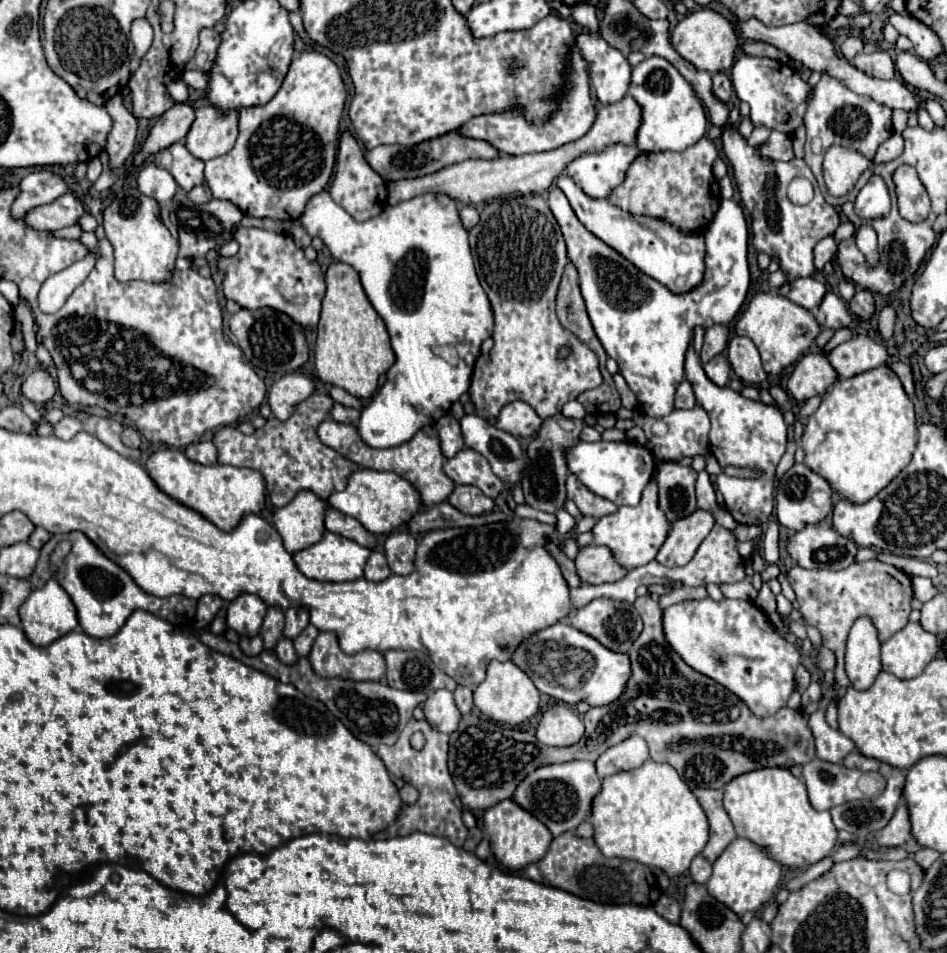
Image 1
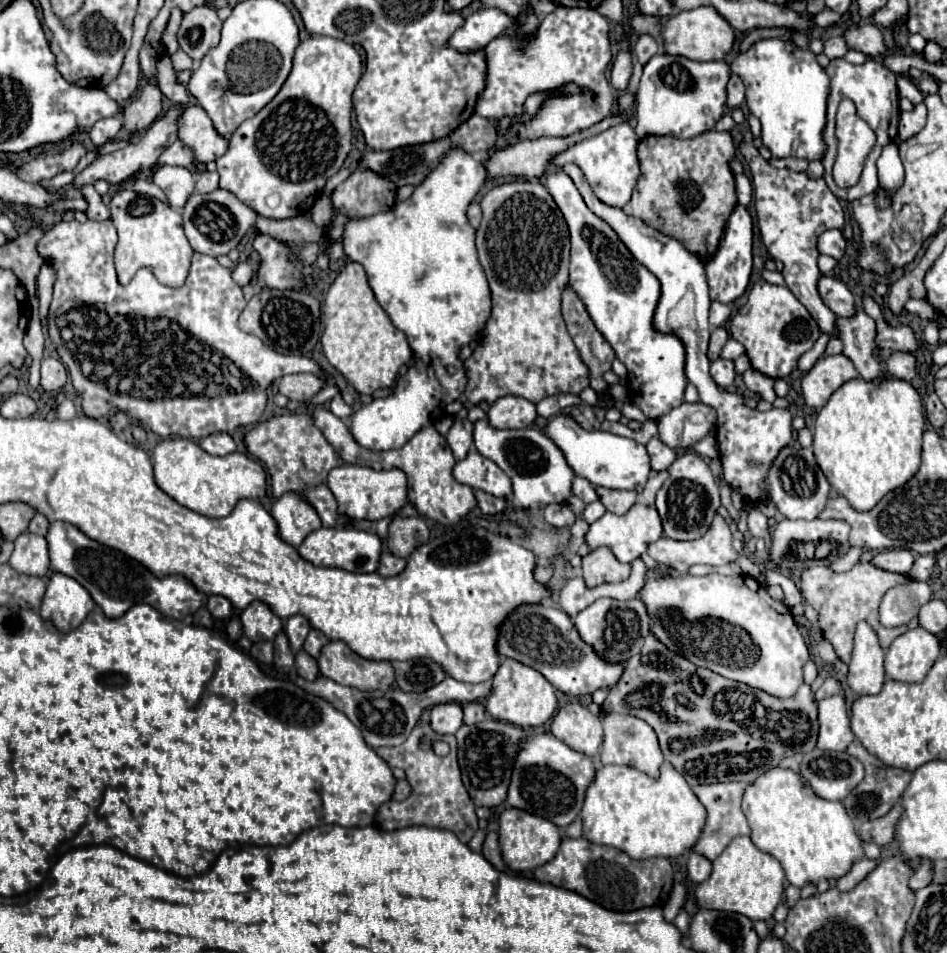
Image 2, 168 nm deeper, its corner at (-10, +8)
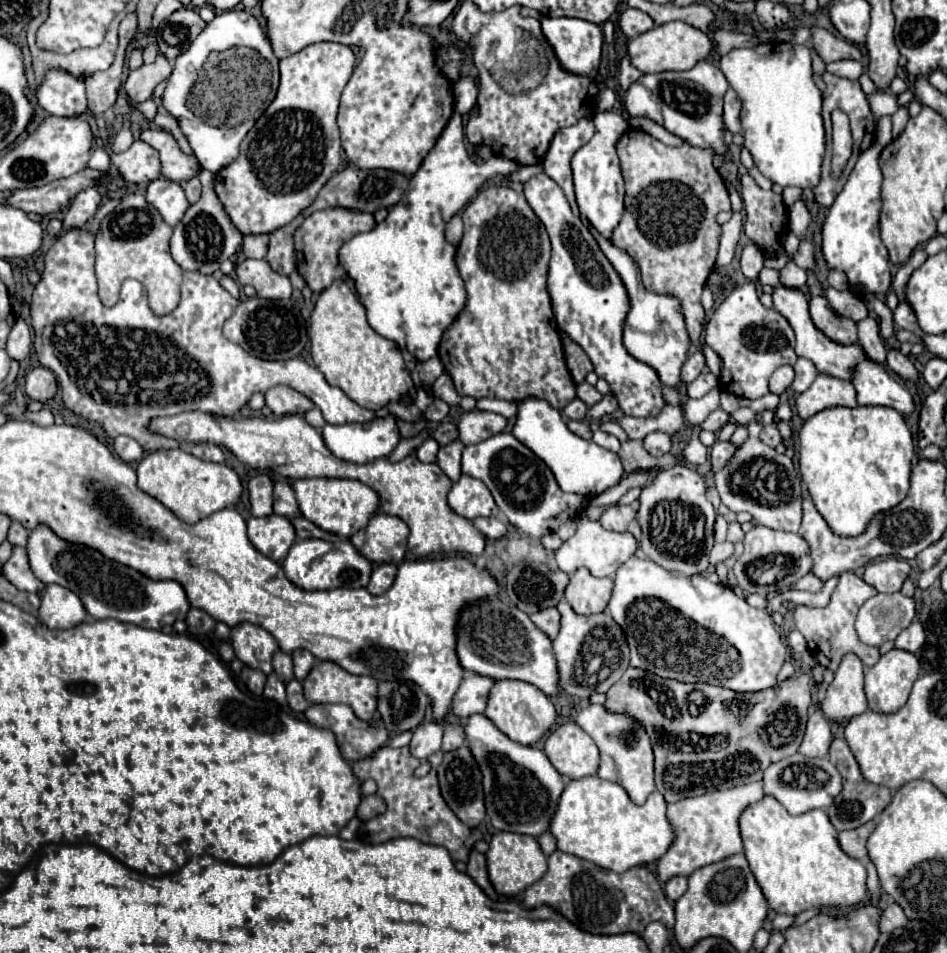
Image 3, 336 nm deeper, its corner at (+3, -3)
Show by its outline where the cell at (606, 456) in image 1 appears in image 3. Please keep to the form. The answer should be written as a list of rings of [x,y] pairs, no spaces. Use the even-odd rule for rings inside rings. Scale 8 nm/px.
[[[529,398],[529,400],[519,402],[517,406],[519,406],[519,414],[513,426],[513,436],[517,436],[517,440],[521,440],[529,450],[533,450],[551,468],[563,492],[573,492],[573,494],[591,498],[619,484],[619,480],[623,478],[623,464],[619,460],[619,454],[609,452],[593,444],[591,440],[583,440],[575,436],[567,428],[565,418],[561,418],[559,410],[551,408],[545,400]]]

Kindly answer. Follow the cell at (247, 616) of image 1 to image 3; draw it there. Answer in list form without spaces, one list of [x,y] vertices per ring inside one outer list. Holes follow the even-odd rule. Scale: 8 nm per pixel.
[[[241,622],[241,624],[233,626],[231,644],[233,644],[235,656],[245,666],[263,670],[265,674],[273,672],[271,658],[273,658],[273,652],[277,650],[277,642],[261,626],[255,626],[251,622]]]

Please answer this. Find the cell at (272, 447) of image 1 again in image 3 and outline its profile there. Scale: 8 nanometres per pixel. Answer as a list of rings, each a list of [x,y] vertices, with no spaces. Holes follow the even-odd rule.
[[[263,472],[249,480],[249,498],[253,516],[271,516],[273,514],[273,478]]]

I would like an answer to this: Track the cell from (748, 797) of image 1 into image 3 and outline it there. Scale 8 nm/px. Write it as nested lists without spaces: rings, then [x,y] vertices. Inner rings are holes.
[[[763,796],[759,802],[747,806],[739,816],[739,828],[745,848],[745,858],[751,866],[751,872],[757,878],[757,884],[761,886],[769,908],[777,914],[799,914],[803,910],[809,910],[813,906],[857,906],[867,896],[865,886],[865,866],[847,856],[839,846],[839,832],[833,828],[829,816],[825,810],[815,810],[815,814],[799,814],[791,816],[785,806],[775,800],[773,796]]]

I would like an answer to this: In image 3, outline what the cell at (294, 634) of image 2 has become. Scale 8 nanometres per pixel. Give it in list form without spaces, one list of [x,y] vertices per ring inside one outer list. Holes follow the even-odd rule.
[[[277,650],[277,654],[273,656],[273,670],[275,670],[275,674],[283,682],[289,682],[293,678],[293,660],[291,660],[291,654],[287,654],[283,650]]]

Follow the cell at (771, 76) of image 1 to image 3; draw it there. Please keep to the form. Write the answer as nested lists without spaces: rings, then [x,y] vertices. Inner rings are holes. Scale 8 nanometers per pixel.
[[[777,42],[775,50],[771,44],[759,44],[755,48],[739,48],[721,56],[721,72],[729,86],[741,100],[741,126],[745,148],[751,152],[759,172],[777,182],[779,186],[813,188],[819,182],[821,160],[825,154],[825,130],[821,122],[821,90],[813,82],[811,72],[811,48],[801,44]]]

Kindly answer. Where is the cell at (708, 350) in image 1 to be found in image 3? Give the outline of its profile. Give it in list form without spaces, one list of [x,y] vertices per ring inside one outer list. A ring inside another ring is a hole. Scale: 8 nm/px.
[[[693,352],[689,358],[687,358],[687,362],[685,362],[685,366],[683,366],[683,372],[681,372],[681,378],[689,384],[689,382],[693,382],[699,374],[701,374],[701,370],[703,370],[703,366],[705,366],[705,356],[703,356],[703,352]]]

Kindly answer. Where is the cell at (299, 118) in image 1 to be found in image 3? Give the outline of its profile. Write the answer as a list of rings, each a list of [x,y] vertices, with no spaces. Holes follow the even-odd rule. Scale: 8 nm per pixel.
[[[321,42],[321,44],[311,44],[287,58],[283,58],[279,62],[279,68],[281,68],[281,82],[279,82],[279,90],[277,90],[277,96],[275,100],[269,104],[269,108],[263,112],[263,116],[255,122],[255,126],[247,132],[247,136],[243,138],[241,146],[239,146],[239,156],[225,168],[221,168],[217,174],[215,174],[215,192],[225,208],[225,212],[229,214],[231,222],[239,228],[241,234],[269,234],[285,224],[289,224],[301,210],[305,210],[317,196],[317,192],[321,190],[321,186],[333,176],[333,172],[337,172],[339,164],[341,164],[341,144],[339,144],[339,128],[337,128],[337,108],[339,108],[339,96],[345,88],[345,84],[349,82],[351,78],[351,72],[353,72],[353,66],[355,66],[355,54],[349,46],[343,46],[343,44],[333,44],[333,42]]]

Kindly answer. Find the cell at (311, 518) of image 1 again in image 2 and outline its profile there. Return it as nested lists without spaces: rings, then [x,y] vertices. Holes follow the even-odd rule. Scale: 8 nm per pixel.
[[[298,493],[282,495],[270,509],[270,515],[278,523],[278,537],[292,547],[298,547],[304,537],[322,527],[318,513]]]

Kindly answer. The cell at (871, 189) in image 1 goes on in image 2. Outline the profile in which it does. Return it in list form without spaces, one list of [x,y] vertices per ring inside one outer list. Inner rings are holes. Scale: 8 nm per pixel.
[[[892,141],[890,145],[886,145],[886,149],[882,149],[876,161],[876,167],[878,167],[878,183],[882,189],[892,191],[902,185],[904,169],[902,169],[902,161],[898,155],[898,143]]]

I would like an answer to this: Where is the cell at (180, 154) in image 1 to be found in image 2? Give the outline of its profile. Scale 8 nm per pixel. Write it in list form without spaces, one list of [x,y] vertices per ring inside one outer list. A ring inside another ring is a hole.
[[[174,141],[172,145],[168,145],[158,157],[158,165],[182,165],[190,171],[196,169],[194,163],[196,161],[192,157],[192,151],[186,145],[182,145],[182,141]]]

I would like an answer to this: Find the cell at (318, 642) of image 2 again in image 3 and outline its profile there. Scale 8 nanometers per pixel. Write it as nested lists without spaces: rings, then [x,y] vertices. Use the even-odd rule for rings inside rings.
[[[295,650],[293,652],[293,664],[295,664],[295,678],[299,678],[299,682],[309,674],[309,670],[315,664],[315,658],[309,650]]]

